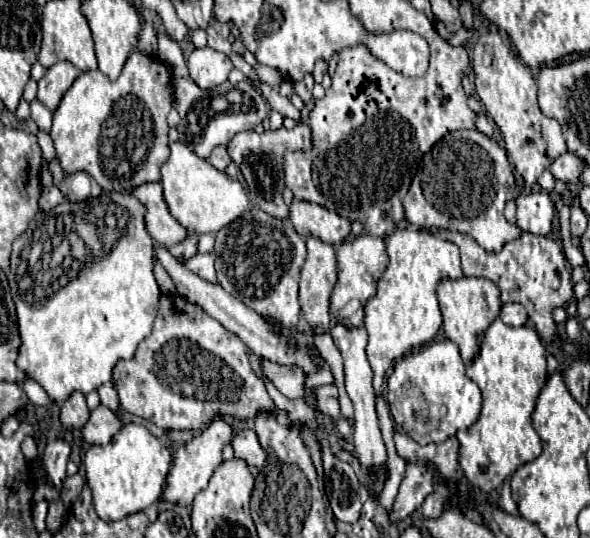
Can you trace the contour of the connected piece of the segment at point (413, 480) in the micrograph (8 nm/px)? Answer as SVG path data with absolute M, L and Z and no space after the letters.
M408 463L406 475L400 483L398 497L390 515L390 521L402 521L408 515L412 515L422 501L434 491L432 487L434 481L434 467L432 465L418 465L418 463Z

